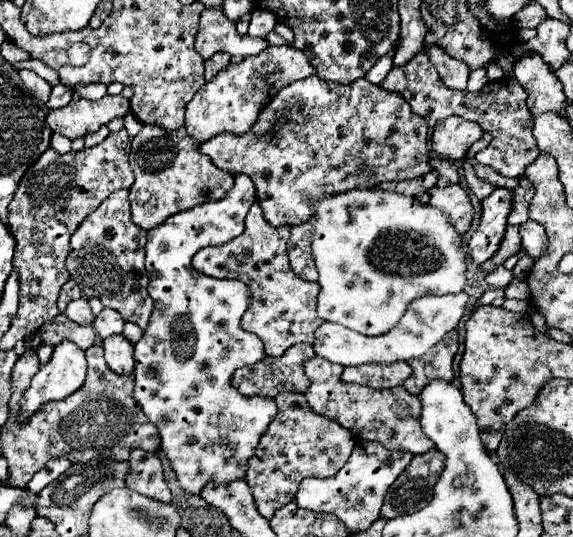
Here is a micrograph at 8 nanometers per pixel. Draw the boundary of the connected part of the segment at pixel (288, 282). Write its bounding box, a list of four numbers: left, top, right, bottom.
[192,202,322,358]

